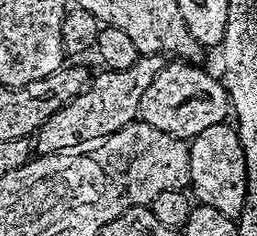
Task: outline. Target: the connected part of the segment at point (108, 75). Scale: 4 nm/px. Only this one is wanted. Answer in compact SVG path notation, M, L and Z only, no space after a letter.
M142 56L135 61L133 66L125 70L101 70L101 73L94 75L86 84L85 89L63 110L55 110L47 122L35 133L35 148L40 155L53 156L56 152L72 152L82 146L92 146L115 134L123 126L134 123L138 119L139 98L143 98L147 86L159 70L163 70L166 64L166 57Z

